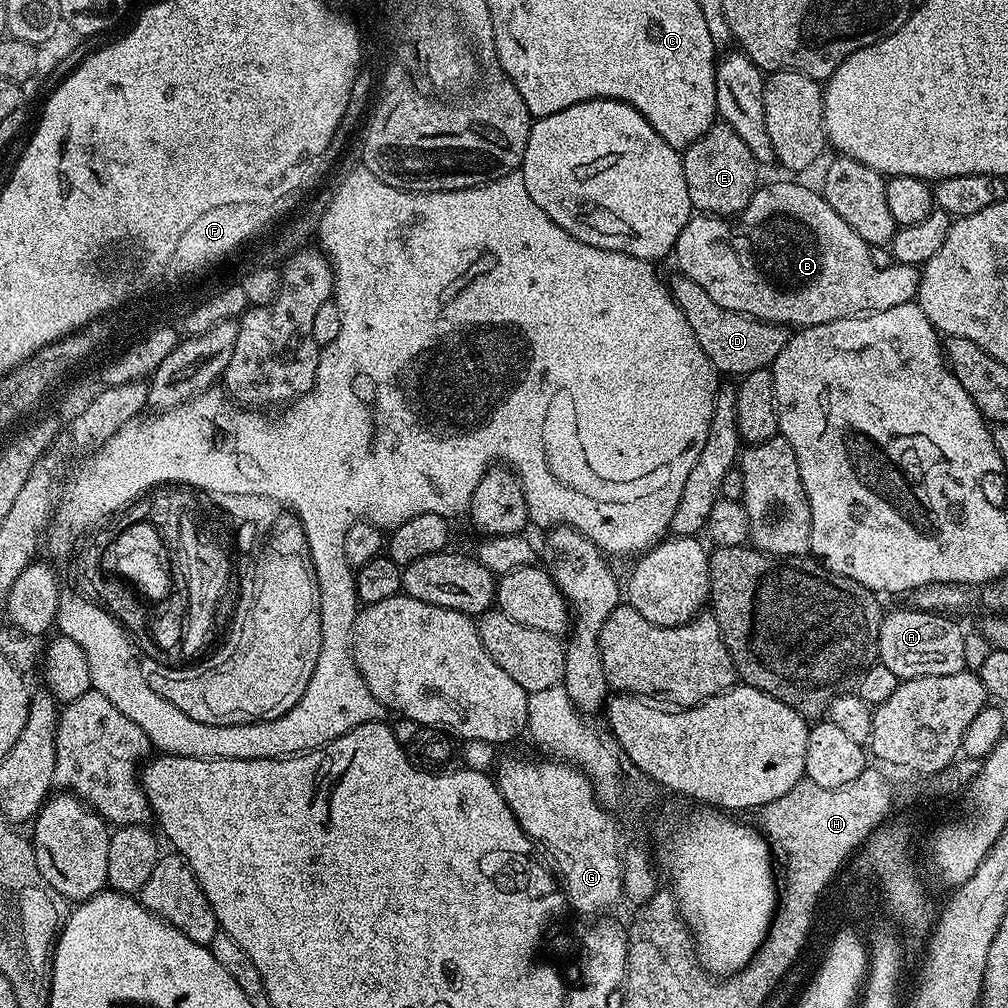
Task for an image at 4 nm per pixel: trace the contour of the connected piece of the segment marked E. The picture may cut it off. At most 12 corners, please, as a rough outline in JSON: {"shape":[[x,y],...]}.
{"shape":[[731,126],[683,149],[700,214],[739,217],[758,161]]}

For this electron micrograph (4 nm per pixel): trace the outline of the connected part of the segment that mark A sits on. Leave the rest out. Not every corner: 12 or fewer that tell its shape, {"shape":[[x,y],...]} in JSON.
{"shape":[[885,611],[878,660],[897,681],[965,671],[965,629]]}

